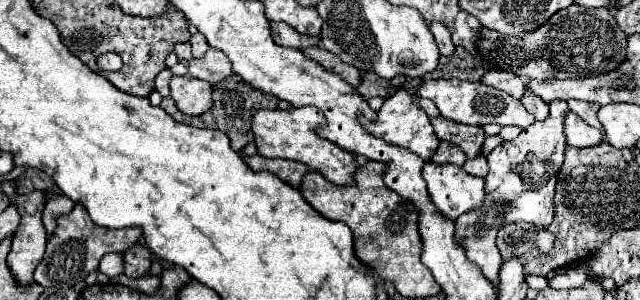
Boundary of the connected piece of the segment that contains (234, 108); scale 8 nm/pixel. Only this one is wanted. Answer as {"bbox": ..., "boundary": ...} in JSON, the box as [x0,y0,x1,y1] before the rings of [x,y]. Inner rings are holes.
{"bbox":[173,74,279,152],"boundary":[[[231,74],[223,82],[213,86],[213,106],[205,114],[201,114],[201,116],[185,116],[183,112],[177,112],[173,118],[177,122],[183,122],[183,124],[189,124],[189,126],[195,126],[195,128],[221,130],[221,132],[225,132],[229,136],[233,150],[241,152],[253,140],[253,132],[249,128],[253,112],[257,112],[259,108],[273,110],[273,108],[277,108],[277,102],[279,100],[275,96],[269,96],[265,92],[257,92],[257,90],[249,88],[249,84],[245,84],[237,74]],[[205,116],[207,116],[207,126],[205,126]]]}

